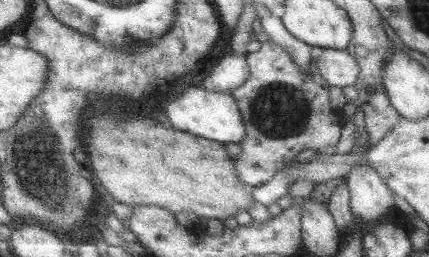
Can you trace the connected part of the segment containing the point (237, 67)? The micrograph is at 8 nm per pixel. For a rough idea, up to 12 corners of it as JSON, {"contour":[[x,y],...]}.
{"contour":[[228,54],[209,83],[233,94],[252,77],[247,54]]}

